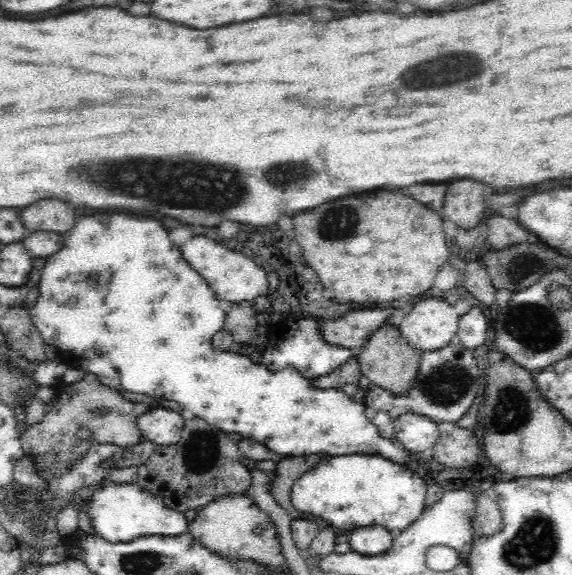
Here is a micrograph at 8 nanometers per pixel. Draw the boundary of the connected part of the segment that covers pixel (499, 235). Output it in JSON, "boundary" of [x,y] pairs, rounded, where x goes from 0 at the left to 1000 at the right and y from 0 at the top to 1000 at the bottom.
{"boundary":[[[860,374],[850,386],[851,419],[862,437],[930,417],[928,403],[900,377]]]}

